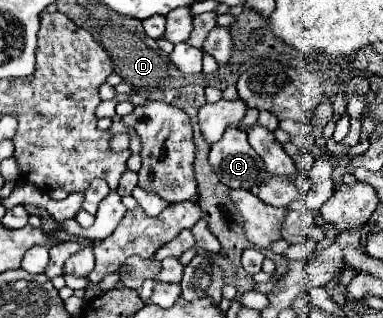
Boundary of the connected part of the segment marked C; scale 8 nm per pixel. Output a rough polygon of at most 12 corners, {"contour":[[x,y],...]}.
{"contour":[[228,126],[210,164],[228,188],[252,190],[270,176],[246,132]]}

